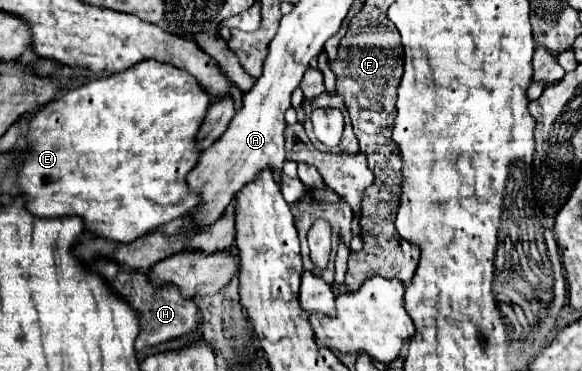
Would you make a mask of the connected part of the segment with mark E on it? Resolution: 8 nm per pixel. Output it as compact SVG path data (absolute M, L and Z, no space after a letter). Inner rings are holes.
M153 60L139 62L137 66L133 66L125 72L107 76L107 78L97 78L89 84L83 84L83 86L67 92L63 98L57 98L51 104L45 104L29 120L29 132L27 132L29 148L27 148L27 156L23 160L23 166L19 170L19 178L17 178L17 186L21 190L19 194L25 198L25 204L23 204L25 210L31 212L33 216L39 216L39 218L79 216L83 220L85 232L89 232L93 236L99 236L99 238L105 238L105 240L113 240L117 244L133 242L135 238L141 238L143 234L151 232L155 226L167 224L167 222L191 212L197 206L199 196L189 190L189 186L185 182L185 176L199 160L195 134L197 134L209 106L211 106L211 96L195 82L195 78L191 74L187 74L183 70L177 70L171 64L161 64L161 62L153 62Z

